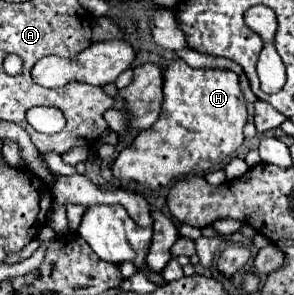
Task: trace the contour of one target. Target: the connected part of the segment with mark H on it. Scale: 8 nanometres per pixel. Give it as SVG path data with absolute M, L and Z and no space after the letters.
M174 59L164 71L162 71L162 93L164 103L160 117L156 123L140 131L138 137L132 141L130 147L126 147L118 159L112 165L112 175L120 181L138 181L150 189L160 189L168 185L174 179L186 177L186 175L202 175L210 171L214 165L222 163L224 157L236 151L234 145L242 145L244 135L242 129L246 125L246 101L240 89L240 79L234 71L226 69L194 69L182 59Z

